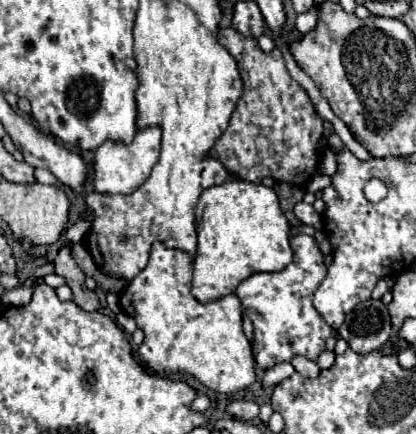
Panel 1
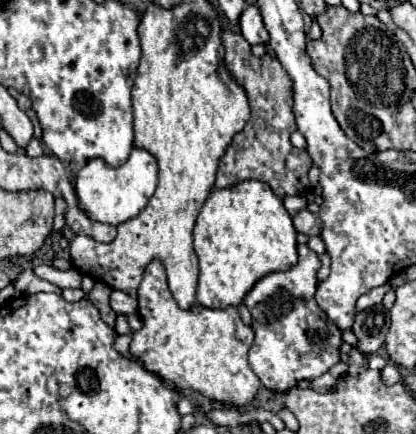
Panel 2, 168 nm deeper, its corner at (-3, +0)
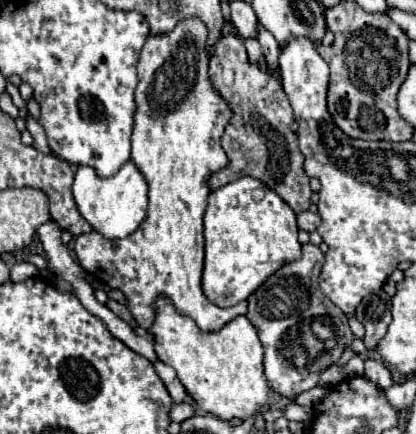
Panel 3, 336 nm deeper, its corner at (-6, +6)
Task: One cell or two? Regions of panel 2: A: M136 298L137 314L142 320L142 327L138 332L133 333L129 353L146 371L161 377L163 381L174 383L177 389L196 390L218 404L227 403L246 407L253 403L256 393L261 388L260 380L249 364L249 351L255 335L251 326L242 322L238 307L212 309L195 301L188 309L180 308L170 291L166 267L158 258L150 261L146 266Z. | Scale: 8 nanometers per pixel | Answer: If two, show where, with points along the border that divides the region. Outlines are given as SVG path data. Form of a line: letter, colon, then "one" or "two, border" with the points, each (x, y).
A: one

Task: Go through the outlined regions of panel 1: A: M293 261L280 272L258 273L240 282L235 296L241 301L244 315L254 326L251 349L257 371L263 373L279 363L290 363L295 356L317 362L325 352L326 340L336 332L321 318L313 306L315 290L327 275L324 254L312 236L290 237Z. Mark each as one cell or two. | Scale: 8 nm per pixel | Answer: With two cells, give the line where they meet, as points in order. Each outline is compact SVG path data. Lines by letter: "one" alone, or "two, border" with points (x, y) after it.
A: one

